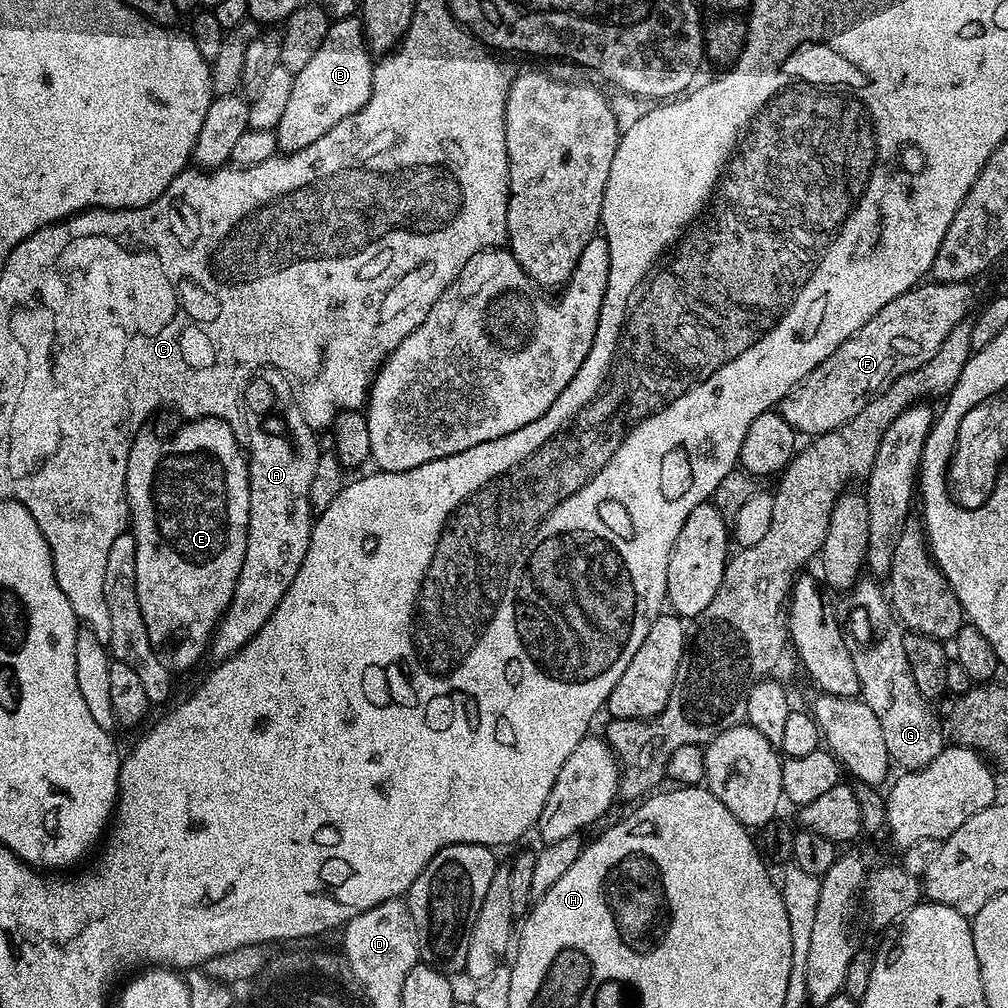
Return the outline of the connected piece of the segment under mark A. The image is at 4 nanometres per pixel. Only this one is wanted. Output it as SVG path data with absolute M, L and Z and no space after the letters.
M297 404L288 406L288 430L296 430L298 436L304 438L304 452L300 448L298 442L290 440L290 438L282 438L276 434L246 434L246 459L248 461L248 485L250 486L250 514L248 515L248 537L246 538L246 558L242 562L242 570L238 574L238 582L234 586L234 594L228 603L228 609L224 611L224 616L220 619L216 626L216 631L212 634L212 642L210 645L211 655L216 655L217 661L227 660L229 656L233 656L238 650L242 650L242 646L246 646L246 642L250 642L250 638L254 638L254 634L258 634L258 630L262 630L262 626L266 626L266 618L270 618L270 614L274 614L274 606L278 606L278 602L282 602L282 594L286 594L286 590L290 590L290 582L294 582L294 574L298 574L298 566L302 566L302 558L306 558L306 550L310 546L310 534L314 523L314 513L312 511L312 503L310 502L310 482L314 482L314 470L318 466L318 458L322 451L321 445L316 445L317 433L302 418L302 410Z

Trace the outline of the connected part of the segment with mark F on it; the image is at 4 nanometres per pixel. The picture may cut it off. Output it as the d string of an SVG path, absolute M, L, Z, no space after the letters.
M924 282L882 306L860 332L838 346L826 362L784 396L778 405L780 416L808 438L821 436L853 420L899 376L918 370L938 354L954 326L965 323L964 315L973 311L972 287L968 282Z

